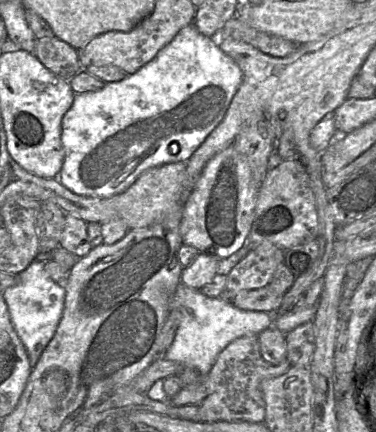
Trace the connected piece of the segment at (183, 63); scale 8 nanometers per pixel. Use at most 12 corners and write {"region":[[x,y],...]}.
{"region":[[181,29],[121,81],[75,94],[57,178],[110,198],[186,163],[241,69]]}

